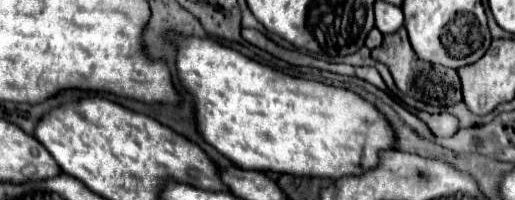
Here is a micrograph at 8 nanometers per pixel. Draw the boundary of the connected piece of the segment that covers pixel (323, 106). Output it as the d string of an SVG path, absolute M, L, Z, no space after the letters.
M178 36L176 66L182 84L196 96L200 134L208 144L212 144L220 154L230 158L240 168L338 180L342 176L364 174L366 170L372 170L380 162L380 152L394 150L396 134L386 116L374 104L348 88L292 78L214 40L196 36Z

